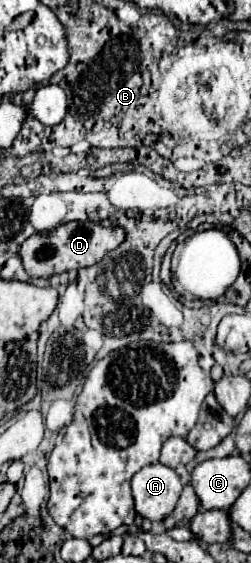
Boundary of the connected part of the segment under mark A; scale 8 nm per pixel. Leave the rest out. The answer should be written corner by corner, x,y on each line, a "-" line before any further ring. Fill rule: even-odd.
164,464
144,466
132,478
136,512
152,522
162,522
166,516
170,516
170,512
174,512
180,490
182,482
178,474

